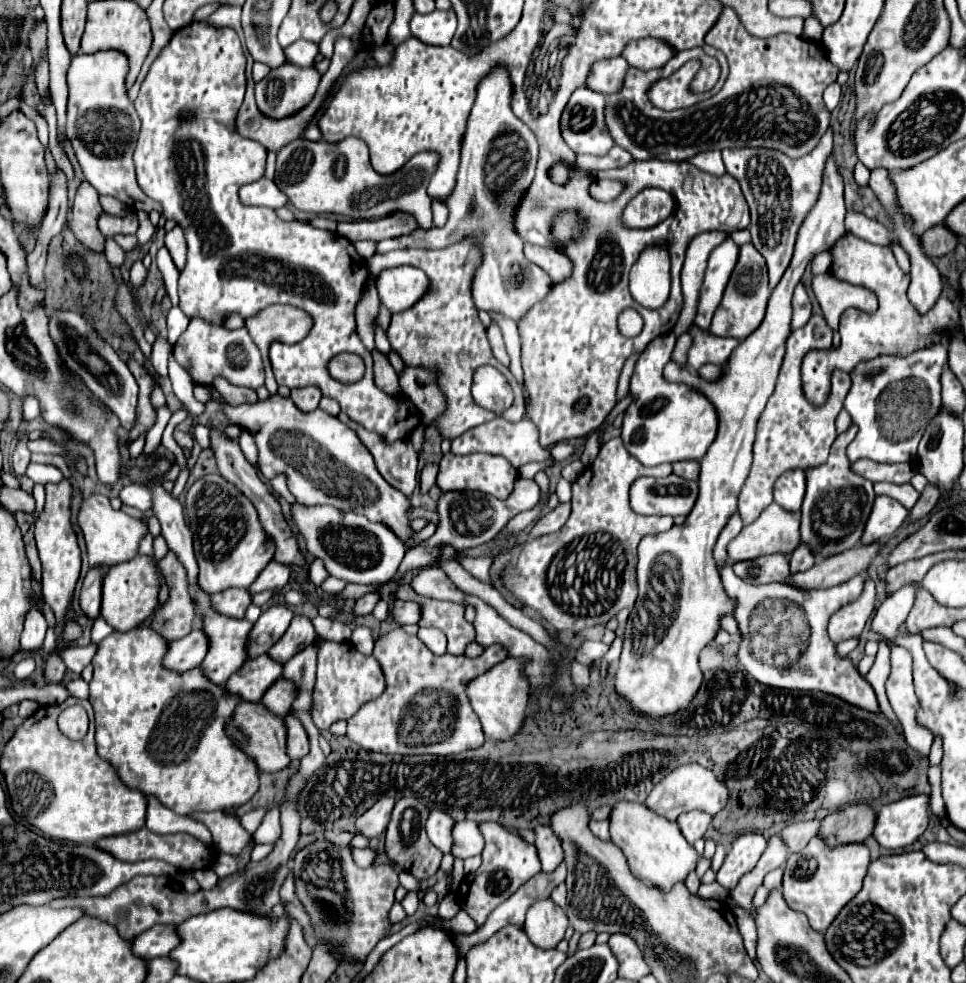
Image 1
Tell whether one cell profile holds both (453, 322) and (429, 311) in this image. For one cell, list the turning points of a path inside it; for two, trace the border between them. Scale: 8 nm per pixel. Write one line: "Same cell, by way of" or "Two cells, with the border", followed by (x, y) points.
Same cell, by way of (442, 319)

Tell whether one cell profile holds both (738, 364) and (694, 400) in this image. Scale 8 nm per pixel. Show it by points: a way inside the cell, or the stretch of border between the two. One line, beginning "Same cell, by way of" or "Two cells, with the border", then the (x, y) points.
Two cells, with the border (668, 359), (662, 372), (663, 379), (670, 382), (683, 382), (692, 388), (702, 391), (717, 410), (719, 416), (717, 438), (713, 441), (706, 454)

